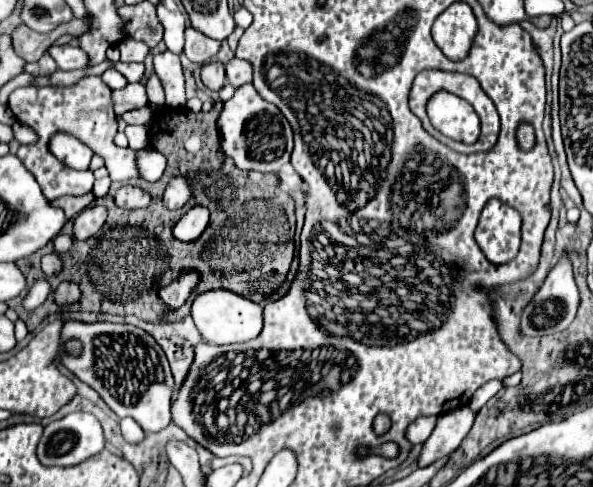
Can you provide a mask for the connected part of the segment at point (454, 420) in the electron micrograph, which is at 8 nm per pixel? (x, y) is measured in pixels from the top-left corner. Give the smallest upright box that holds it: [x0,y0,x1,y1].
[418,405,474,467]

